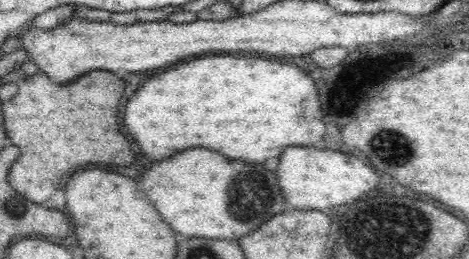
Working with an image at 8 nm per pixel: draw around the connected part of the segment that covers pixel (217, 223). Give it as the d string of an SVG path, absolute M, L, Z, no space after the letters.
M186 149L168 159L162 159L158 165L152 165L138 179L140 189L158 209L162 219L178 233L186 237L208 237L208 239L240 239L250 231L258 229L266 219L284 211L284 197L276 183L276 175L266 171L264 165L248 165L242 161L230 161L220 153L210 149Z

